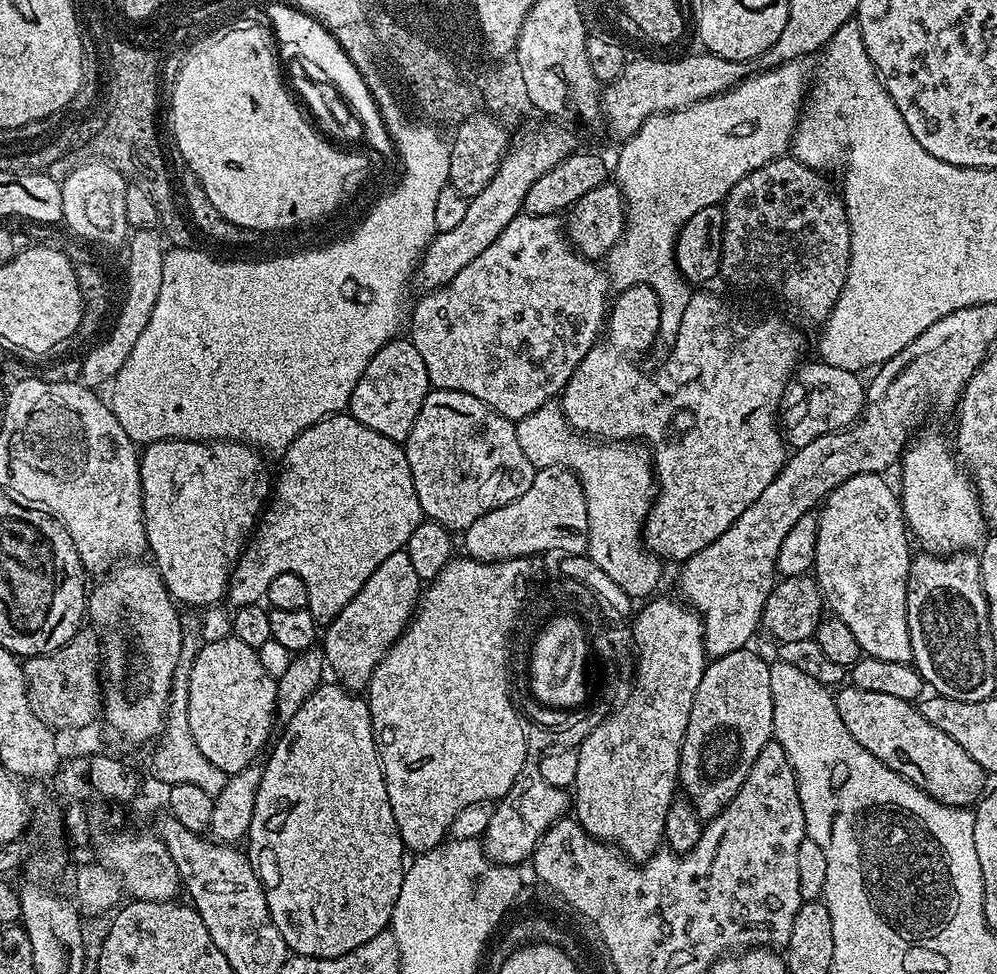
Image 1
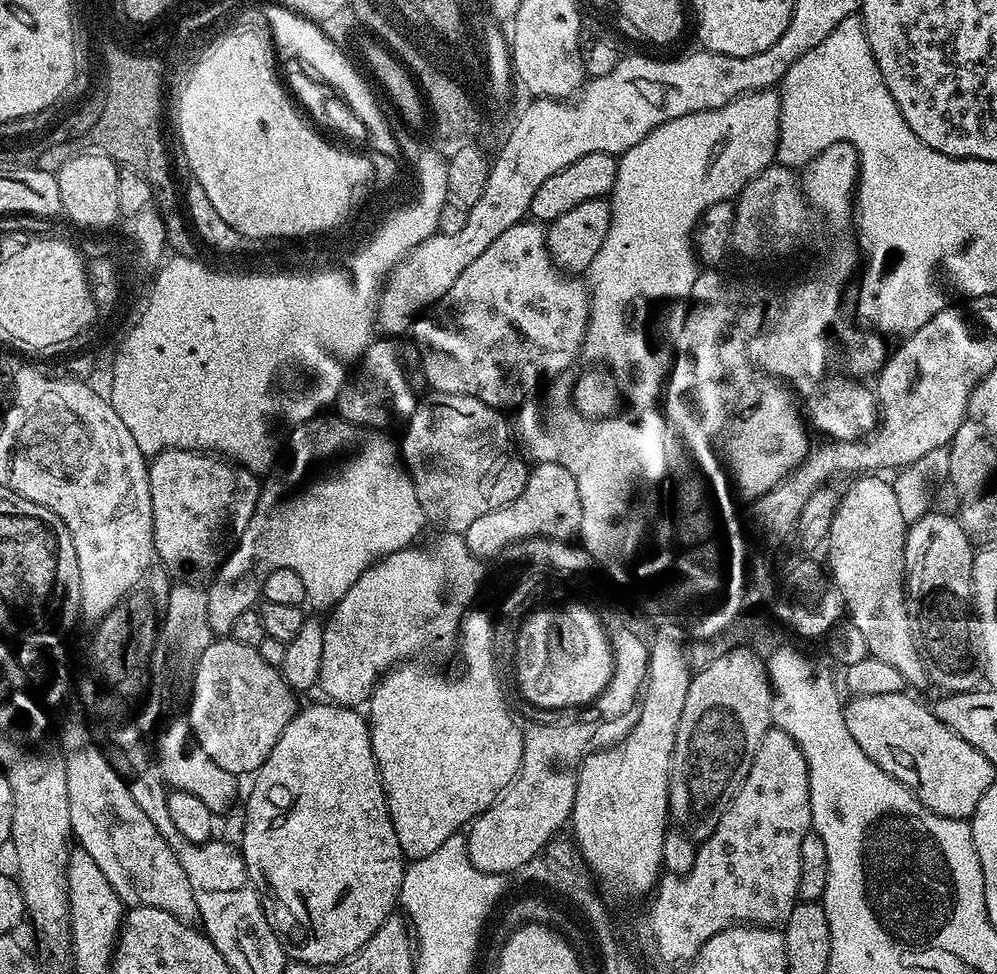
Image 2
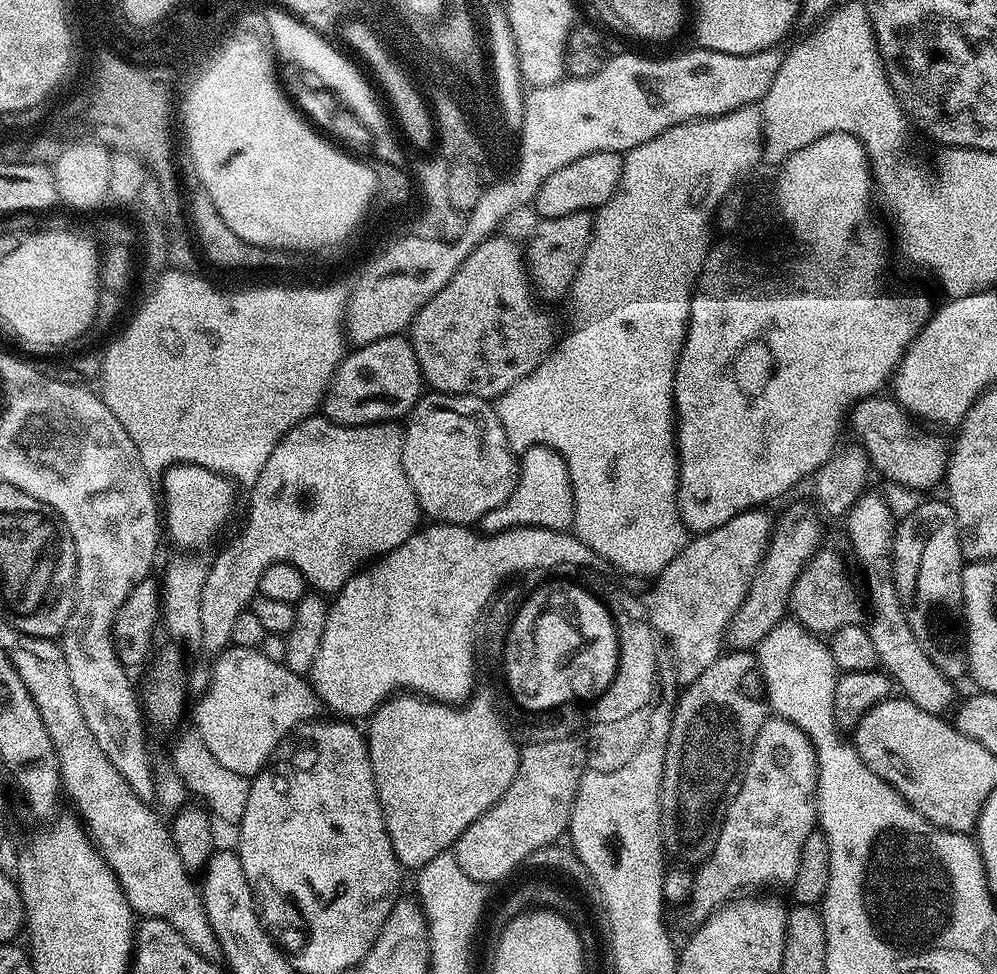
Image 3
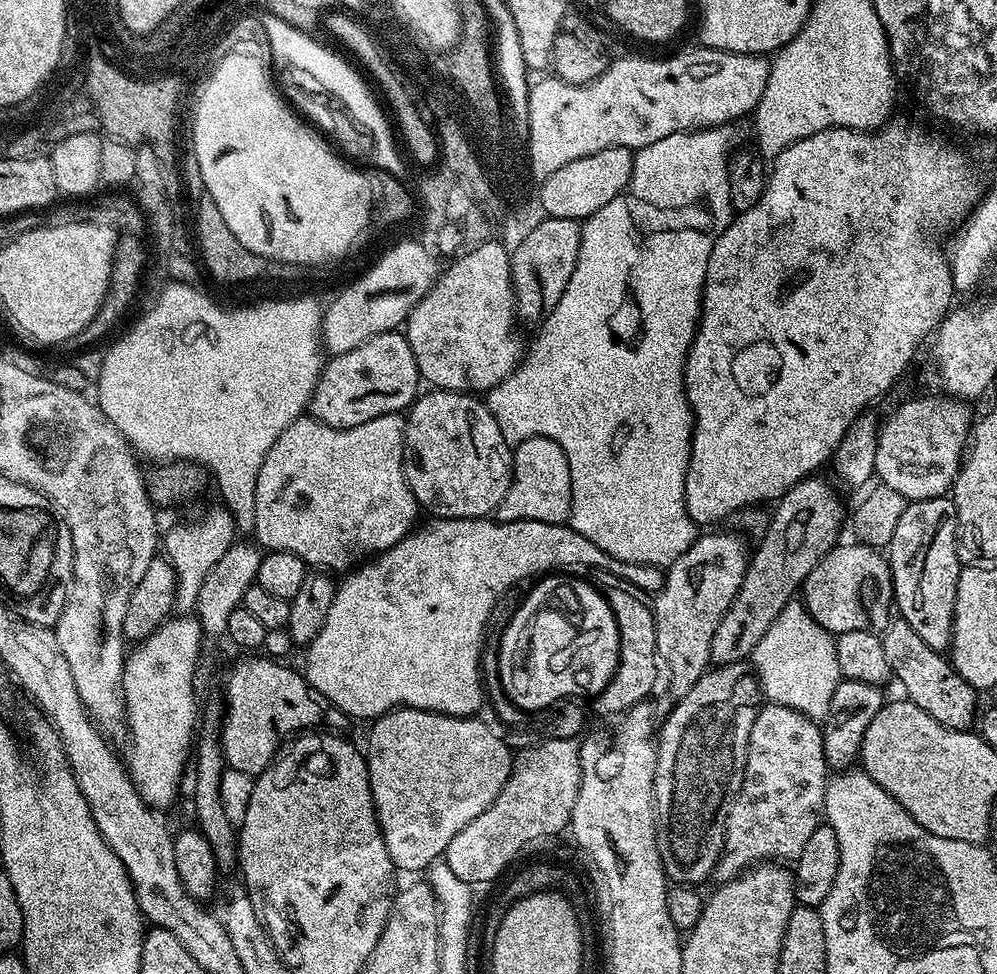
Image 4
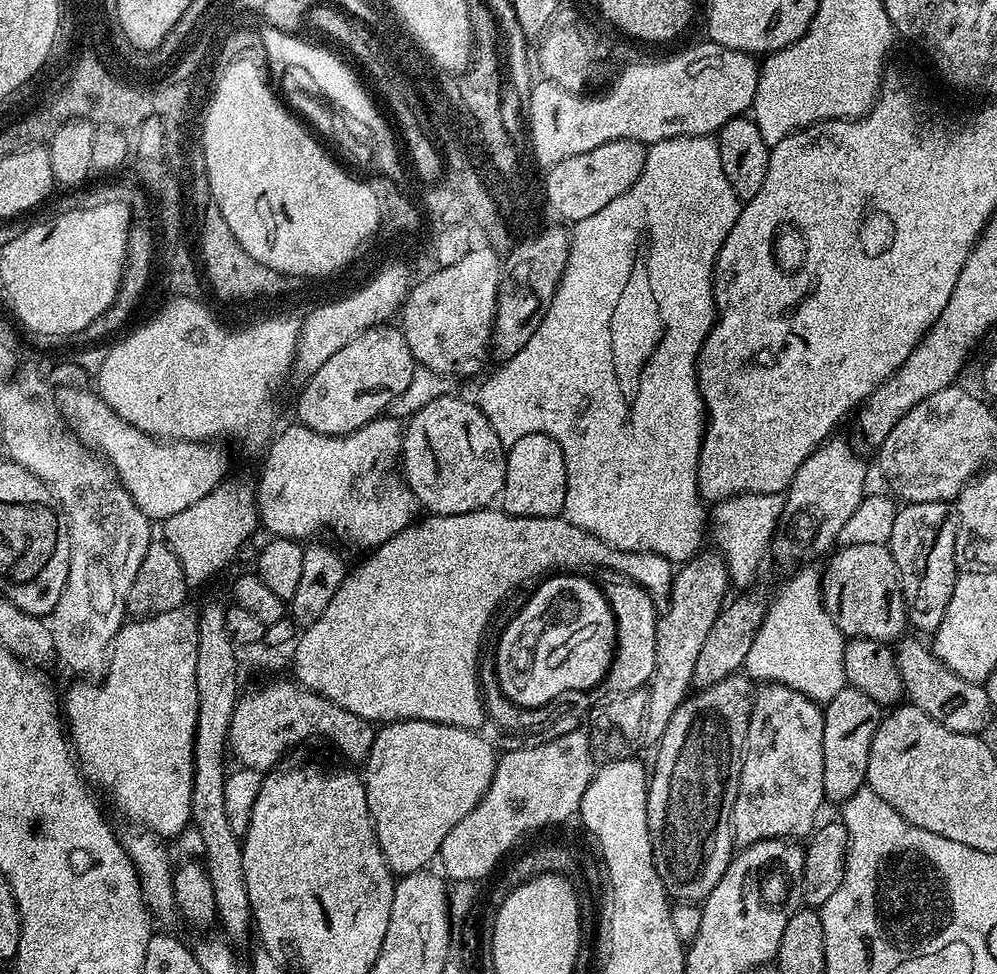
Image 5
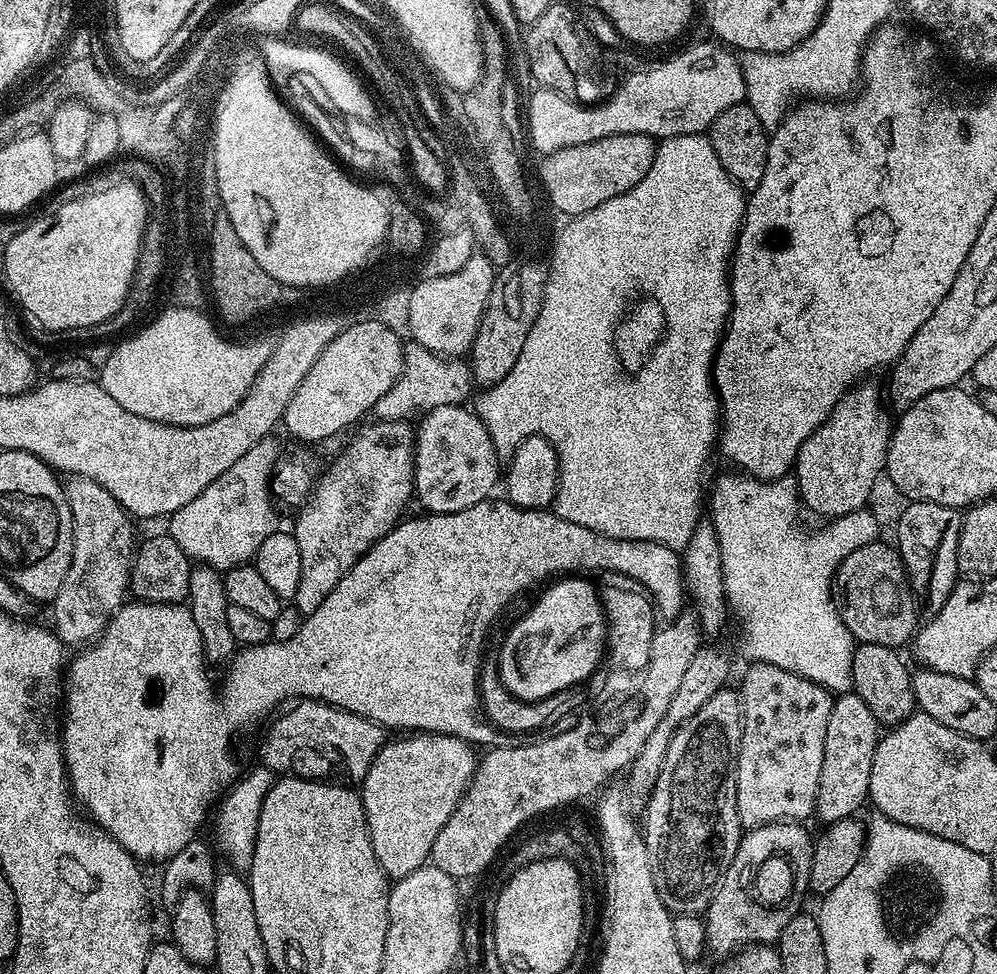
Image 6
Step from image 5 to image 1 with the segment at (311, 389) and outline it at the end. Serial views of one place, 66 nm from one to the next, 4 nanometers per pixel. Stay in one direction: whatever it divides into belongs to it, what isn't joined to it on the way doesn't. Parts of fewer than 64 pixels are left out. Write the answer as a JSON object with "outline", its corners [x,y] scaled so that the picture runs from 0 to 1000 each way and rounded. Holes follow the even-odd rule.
{"outline":[[[398,347],[375,363],[371,376],[367,376],[363,388],[359,388],[355,405],[351,405],[348,422],[356,431],[363,433],[363,437],[371,437],[371,441],[379,441],[379,446],[387,446],[387,450],[405,454],[430,401],[427,372],[423,372],[423,363],[419,363],[412,348]]]}

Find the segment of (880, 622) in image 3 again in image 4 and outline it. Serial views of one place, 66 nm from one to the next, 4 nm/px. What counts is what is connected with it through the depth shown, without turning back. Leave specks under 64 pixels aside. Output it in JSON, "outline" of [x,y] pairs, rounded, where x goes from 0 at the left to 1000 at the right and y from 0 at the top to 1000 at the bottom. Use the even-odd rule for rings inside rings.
{"outline":[[[902,634],[896,636],[886,646],[885,656],[889,667],[889,680],[893,680],[898,701],[907,705],[906,714],[925,729],[929,729],[945,745],[950,747],[974,748],[980,742],[979,731],[980,707],[977,707],[960,692],[954,677],[946,670],[937,668],[913,643]]]}

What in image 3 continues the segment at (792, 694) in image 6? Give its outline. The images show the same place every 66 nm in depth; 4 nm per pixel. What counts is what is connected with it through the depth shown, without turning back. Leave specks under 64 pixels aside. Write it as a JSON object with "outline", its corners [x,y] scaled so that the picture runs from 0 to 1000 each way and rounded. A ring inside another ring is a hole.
{"outline":[[[775,734],[764,741],[760,758],[752,770],[750,785],[744,799],[740,815],[728,832],[724,852],[714,876],[697,892],[694,906],[694,922],[689,929],[690,940],[697,947],[705,947],[718,933],[747,918],[759,914],[778,914],[793,909],[796,897],[800,897],[800,881],[804,881],[804,868],[808,860],[819,853],[818,841],[818,768],[809,754],[796,741]]]}

